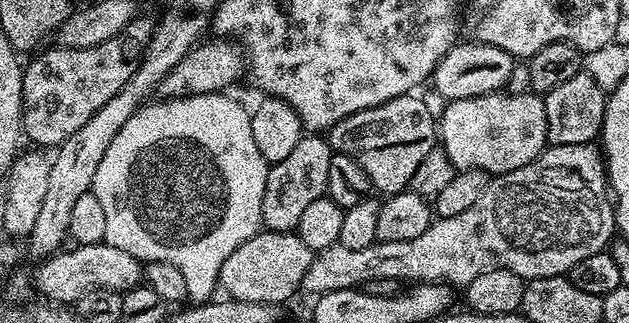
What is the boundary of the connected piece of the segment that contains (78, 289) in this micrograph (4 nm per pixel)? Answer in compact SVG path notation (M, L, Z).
M106 244L77 245L74 251L57 251L51 257L43 258L36 269L34 289L44 297L49 297L49 302L60 307L68 307L87 295L97 291L130 290L139 286L142 281L142 265L137 258L126 251L118 251L118 247Z

